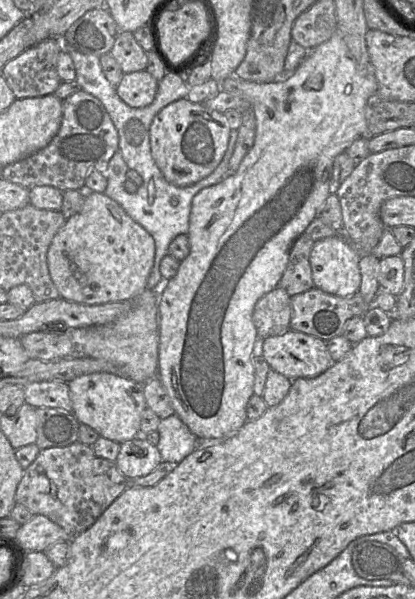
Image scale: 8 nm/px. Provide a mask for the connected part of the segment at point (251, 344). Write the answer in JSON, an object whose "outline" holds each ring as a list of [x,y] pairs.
{"outline":[[[336,31],[327,41],[308,50],[307,56],[295,69],[292,75],[285,81],[273,81],[269,83],[254,83],[235,77],[234,75],[224,79],[220,84],[220,91],[236,95],[245,99],[251,105],[255,116],[256,133],[254,144],[241,161],[237,171],[220,183],[207,187],[197,193],[192,199],[188,239],[190,251],[188,256],[180,261],[176,275],[165,280],[159,290],[158,297],[158,324],[159,324],[159,347],[158,347],[158,371],[157,377],[162,382],[169,397],[174,413],[190,429],[197,438],[221,440],[237,430],[247,421],[246,407],[249,399],[254,394],[254,366],[253,356],[258,352],[259,336],[253,323],[253,311],[257,301],[265,294],[272,291],[286,268],[289,252],[294,241],[304,233],[307,226],[317,216],[328,195],[331,193],[330,177],[334,158],[344,153],[356,139],[362,137],[366,130],[367,121],[365,107],[369,97],[377,93],[378,84],[373,73],[359,67],[349,52],[347,45],[340,33]]]}

